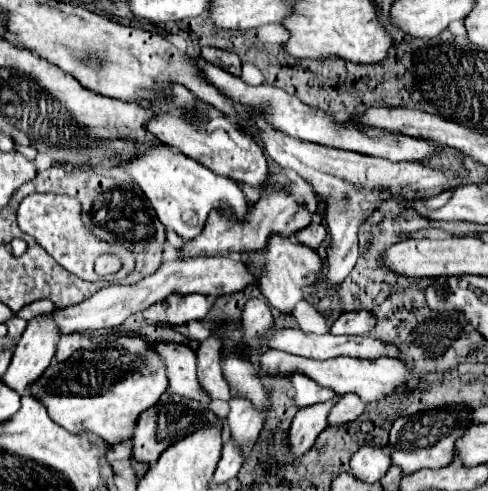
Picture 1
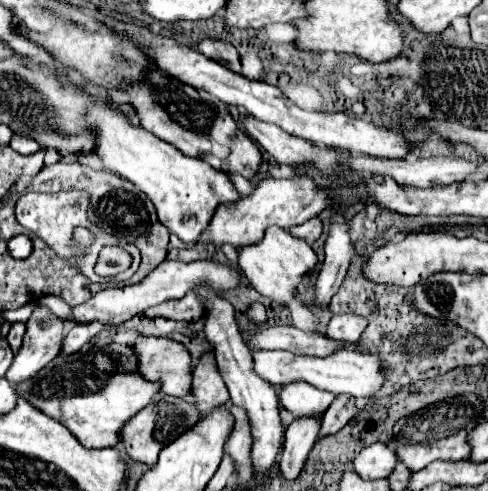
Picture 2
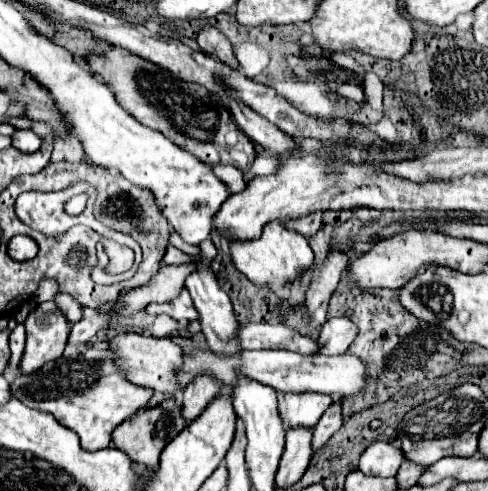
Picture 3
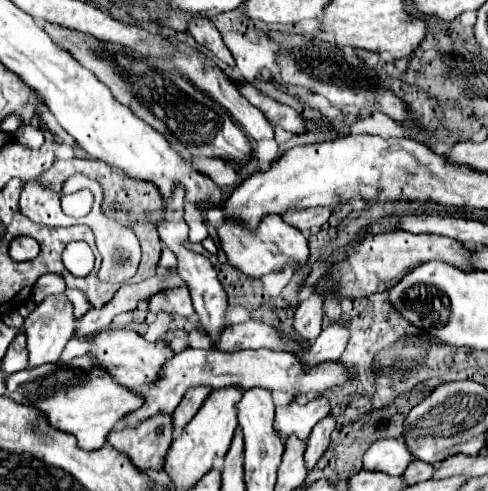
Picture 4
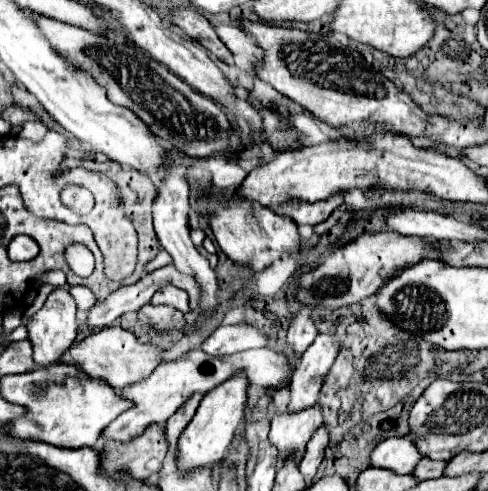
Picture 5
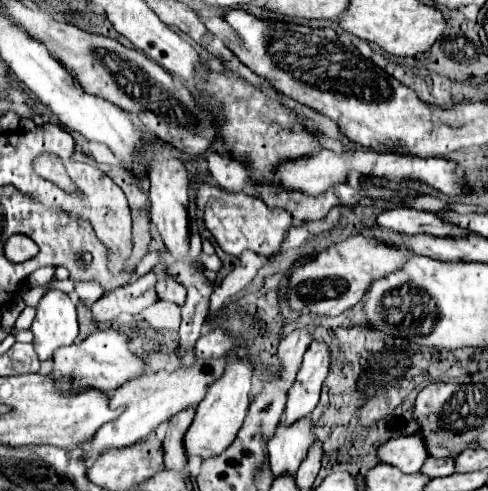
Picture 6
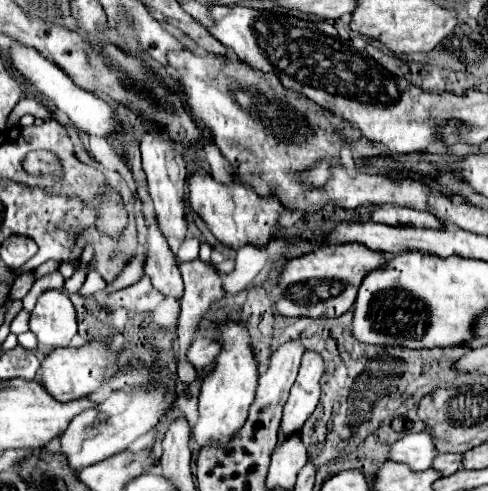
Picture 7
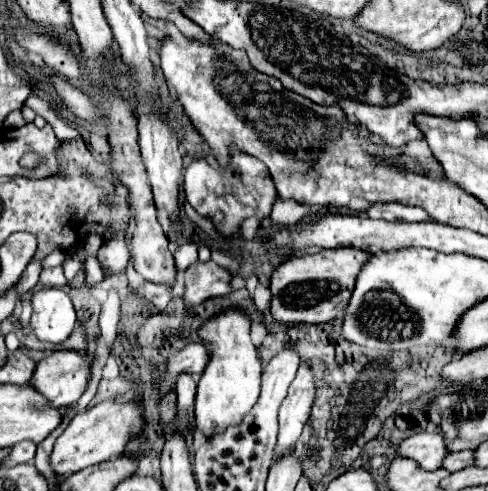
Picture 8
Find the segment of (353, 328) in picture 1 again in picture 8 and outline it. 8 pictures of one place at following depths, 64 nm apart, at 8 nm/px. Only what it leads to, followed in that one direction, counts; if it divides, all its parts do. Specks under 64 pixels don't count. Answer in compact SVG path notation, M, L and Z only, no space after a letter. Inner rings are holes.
M300 364L294 382L288 388L288 396L280 406L280 414L278 414L280 430L278 430L278 442L274 448L274 460L292 452L310 416L312 400L314 400L314 380L312 380L310 368L306 364Z

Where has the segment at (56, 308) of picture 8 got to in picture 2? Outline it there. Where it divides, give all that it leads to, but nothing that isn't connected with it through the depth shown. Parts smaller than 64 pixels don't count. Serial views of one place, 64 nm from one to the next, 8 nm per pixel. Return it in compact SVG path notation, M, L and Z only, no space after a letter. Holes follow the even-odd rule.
M36 306L26 322L22 348L6 372L10 384L16 386L20 380L28 380L28 376L34 376L54 360L62 350L64 336L64 320L54 316L46 306Z

